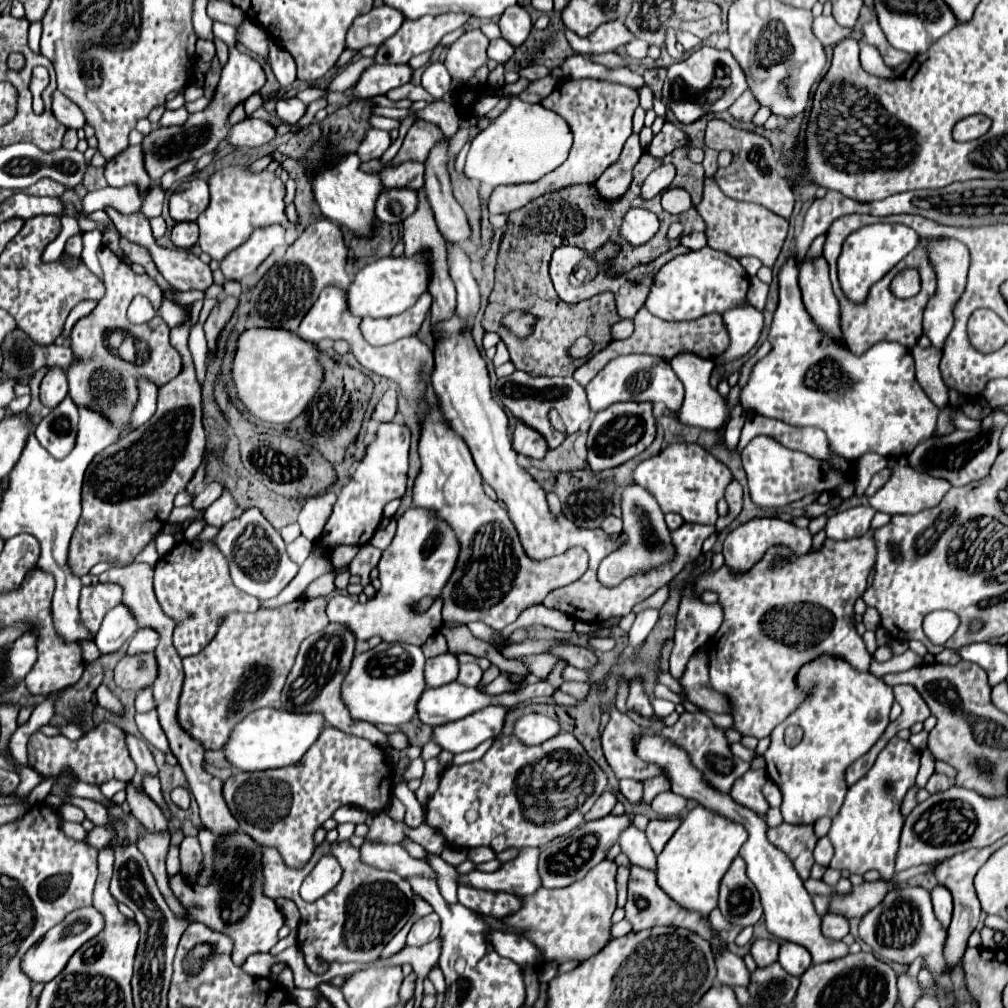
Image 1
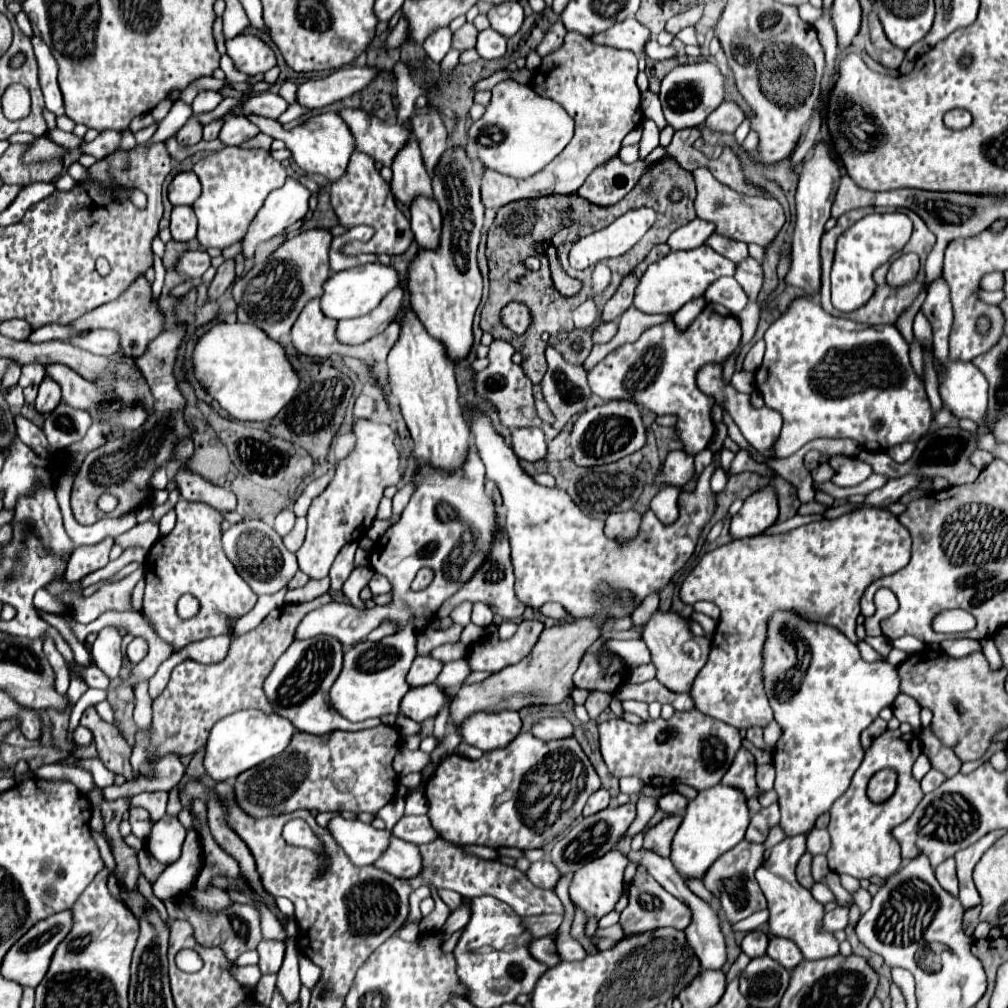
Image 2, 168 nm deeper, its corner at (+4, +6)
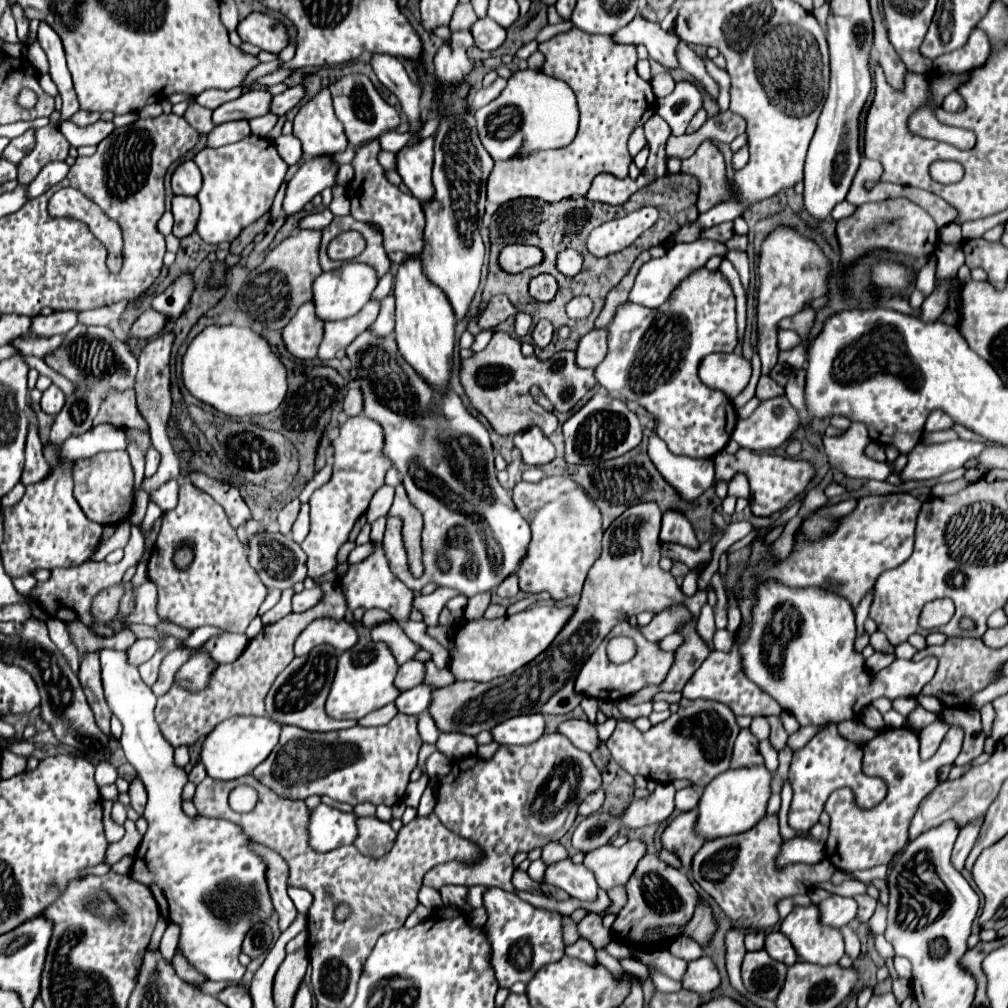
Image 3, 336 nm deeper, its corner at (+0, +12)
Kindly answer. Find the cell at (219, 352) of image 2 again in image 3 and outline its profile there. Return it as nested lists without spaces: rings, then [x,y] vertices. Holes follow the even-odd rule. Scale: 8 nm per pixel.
[[[208,326],[204,328],[188,346],[182,358],[182,382],[186,390],[200,402],[216,408],[226,416],[252,416],[252,414],[268,414],[276,410],[276,406],[286,396],[286,368],[272,354],[268,342],[256,334],[250,326]]]

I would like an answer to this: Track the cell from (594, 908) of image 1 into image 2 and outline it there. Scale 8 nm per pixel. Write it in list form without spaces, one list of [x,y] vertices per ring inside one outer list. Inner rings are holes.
[[[610,850],[602,858],[596,858],[596,860],[584,864],[574,874],[574,880],[570,884],[570,898],[572,898],[574,906],[578,906],[586,914],[586,920],[590,920],[590,918],[600,920],[604,914],[614,910],[614,906],[622,894],[622,874],[624,874],[626,866],[628,866],[628,858],[624,854],[620,854],[618,850]]]

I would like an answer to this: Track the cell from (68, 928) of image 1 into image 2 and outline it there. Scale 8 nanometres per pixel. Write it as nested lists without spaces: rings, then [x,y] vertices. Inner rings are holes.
[[[64,910],[58,912],[54,916],[48,916],[46,920],[34,924],[4,956],[2,962],[2,974],[8,980],[14,980],[22,986],[38,986],[40,980],[44,978],[44,974],[48,972],[48,966],[52,962],[52,954],[56,952],[56,946],[68,936],[68,930],[72,928],[72,910]]]

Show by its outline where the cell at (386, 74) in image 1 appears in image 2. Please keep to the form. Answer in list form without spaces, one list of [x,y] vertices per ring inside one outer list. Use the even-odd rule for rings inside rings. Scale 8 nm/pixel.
[[[362,66],[362,68],[340,68],[332,72],[328,78],[308,80],[298,86],[298,102],[308,108],[324,108],[332,102],[344,100],[368,84],[380,74],[376,66]]]

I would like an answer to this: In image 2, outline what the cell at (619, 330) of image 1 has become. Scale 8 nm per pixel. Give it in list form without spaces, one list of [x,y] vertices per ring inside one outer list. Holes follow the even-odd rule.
[[[602,322],[596,330],[594,330],[594,344],[604,344],[604,342],[610,342],[614,336],[616,336],[616,330],[618,330],[618,322]]]

